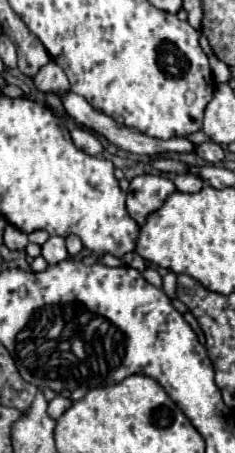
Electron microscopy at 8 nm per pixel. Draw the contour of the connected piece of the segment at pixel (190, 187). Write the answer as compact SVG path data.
M180 173L174 177L174 185L178 191L182 193L198 193L202 187L204 187L204 181L198 179L196 175L190 175L190 173Z

